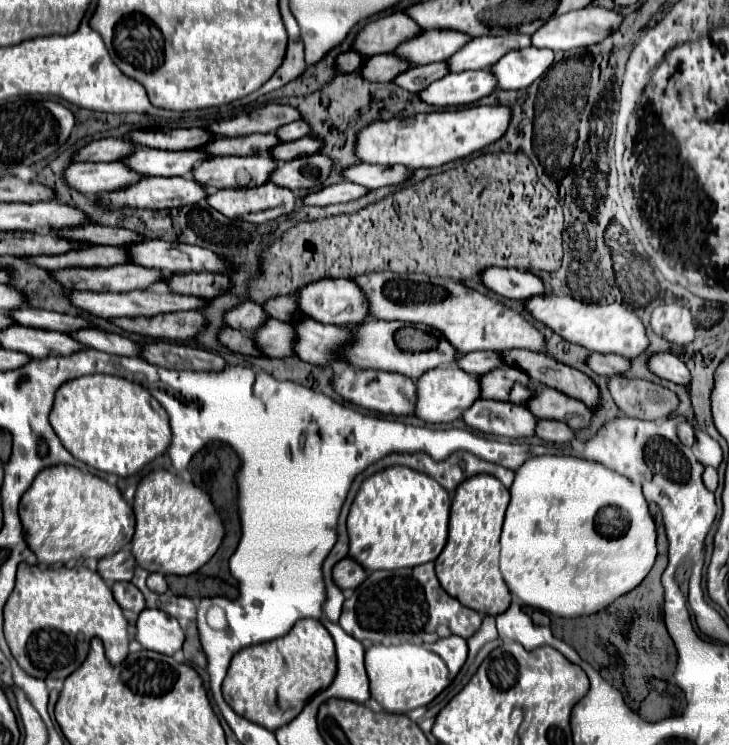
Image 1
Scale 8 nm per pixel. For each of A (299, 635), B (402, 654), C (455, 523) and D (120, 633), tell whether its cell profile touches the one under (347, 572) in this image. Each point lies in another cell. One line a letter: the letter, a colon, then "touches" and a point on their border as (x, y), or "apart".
A: apart
B: apart
C: apart
D: apart

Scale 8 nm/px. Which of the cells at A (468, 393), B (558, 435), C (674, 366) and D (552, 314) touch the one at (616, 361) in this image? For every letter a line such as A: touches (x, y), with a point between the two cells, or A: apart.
A: apart
B: apart
C: apart
D: touches (611, 352)

